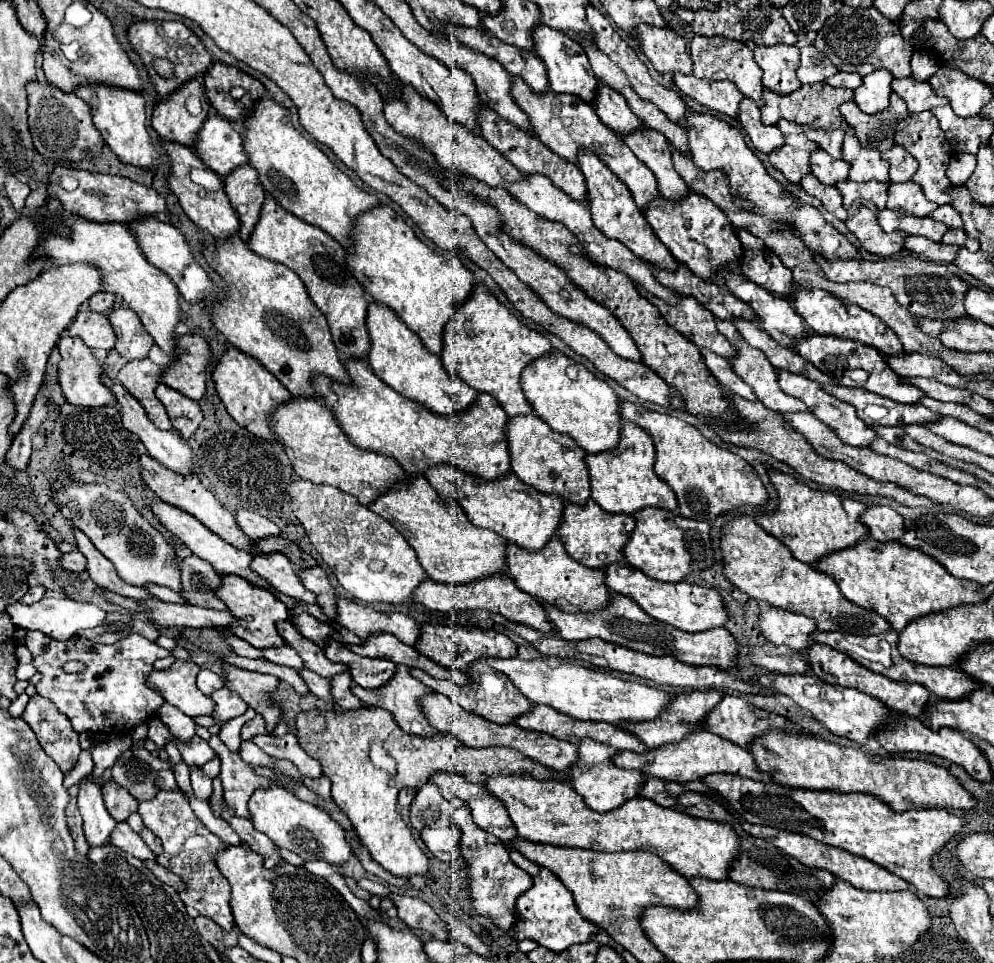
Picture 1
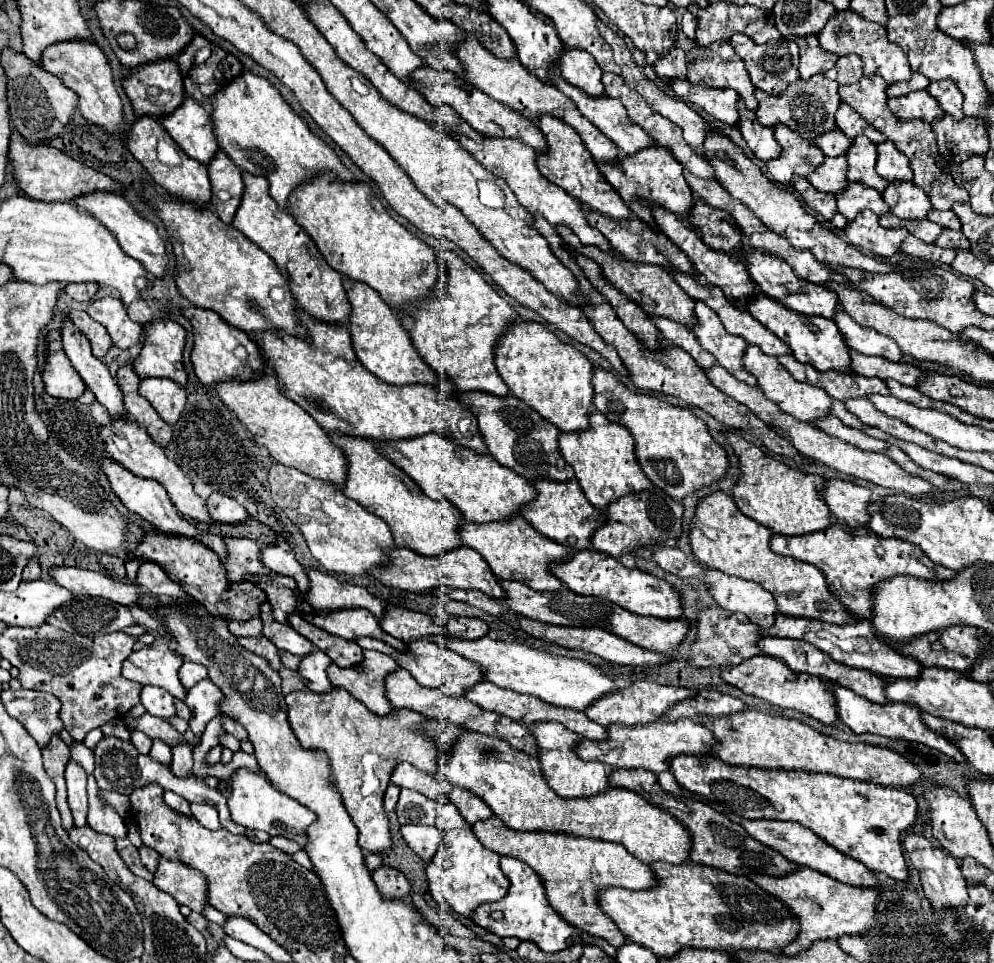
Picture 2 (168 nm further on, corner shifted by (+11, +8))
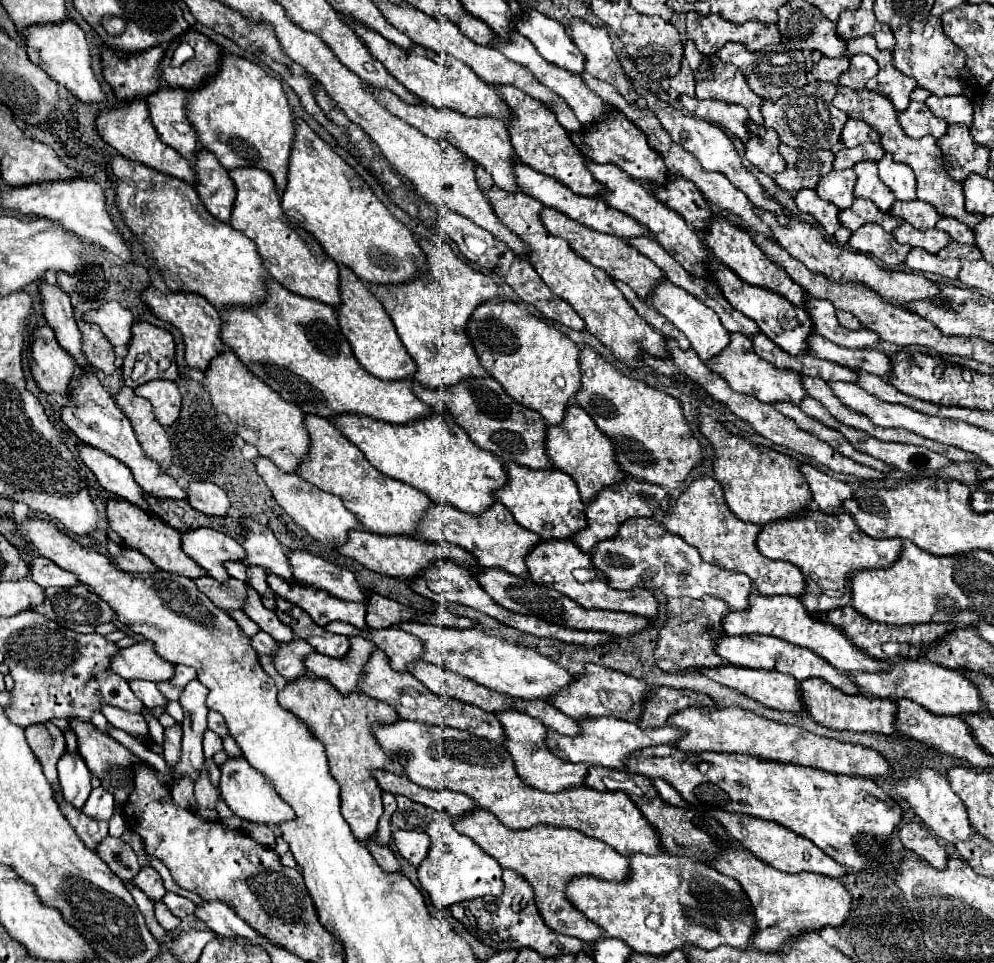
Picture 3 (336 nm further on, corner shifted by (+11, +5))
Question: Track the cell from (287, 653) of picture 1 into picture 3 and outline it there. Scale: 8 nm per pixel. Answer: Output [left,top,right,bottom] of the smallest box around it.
[194,577,248,613]

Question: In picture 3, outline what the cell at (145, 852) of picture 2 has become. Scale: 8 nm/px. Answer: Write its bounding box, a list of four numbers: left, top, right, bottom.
[132,867,166,901]

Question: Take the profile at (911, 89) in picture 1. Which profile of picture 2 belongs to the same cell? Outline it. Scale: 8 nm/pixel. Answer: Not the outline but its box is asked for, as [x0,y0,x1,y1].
[888,90,944,124]

